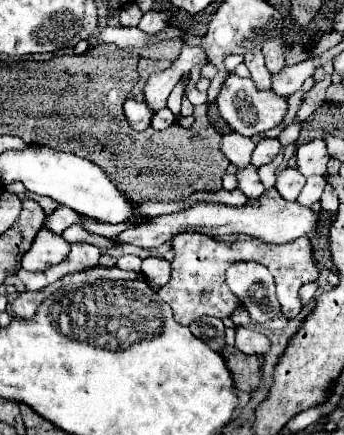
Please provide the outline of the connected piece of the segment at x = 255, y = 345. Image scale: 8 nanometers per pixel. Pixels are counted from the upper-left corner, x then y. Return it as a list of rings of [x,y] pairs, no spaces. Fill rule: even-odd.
[[[238,327],[236,329],[236,349],[240,349],[246,355],[266,355],[270,351],[272,343],[266,335],[254,329]]]

